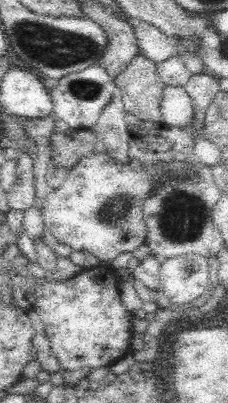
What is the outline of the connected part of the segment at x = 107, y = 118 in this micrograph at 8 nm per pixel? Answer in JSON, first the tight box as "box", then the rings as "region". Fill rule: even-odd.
{"box":[93,92,131,164],"region":[[[120,92],[114,93],[110,103],[101,111],[96,125],[93,127],[96,138],[94,153],[108,155],[116,164],[127,164],[131,161],[129,145],[131,135],[128,135],[124,102]]]}

